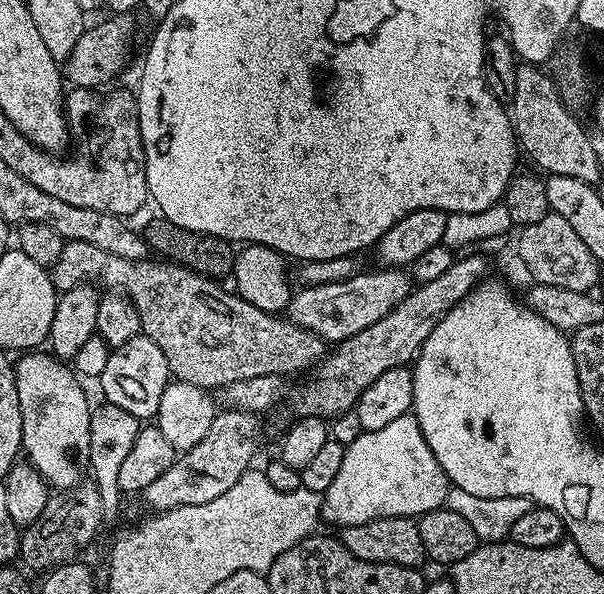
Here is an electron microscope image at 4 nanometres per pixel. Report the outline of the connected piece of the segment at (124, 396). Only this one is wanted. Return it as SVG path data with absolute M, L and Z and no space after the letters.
M145 334L131 337L127 345L119 345L110 350L107 365L103 365L103 373L99 376L104 402L119 405L119 409L127 409L138 421L149 421L159 409L159 397L163 397L163 389L171 382L171 372L167 365L167 357L163 357L163 349L155 345Z

